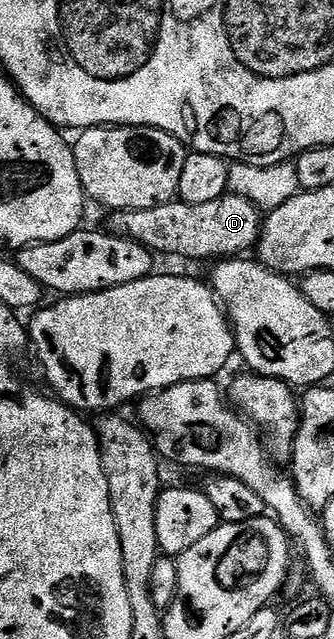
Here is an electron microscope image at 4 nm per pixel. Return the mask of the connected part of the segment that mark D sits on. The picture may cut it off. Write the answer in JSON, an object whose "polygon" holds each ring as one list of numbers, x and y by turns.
{"polygon":[[227,192,223,197,214,199,214,203,186,203,179,199,173,199,145,209,118,209,107,214,107,228,117,237,126,237,130,241,137,241,151,249,153,254,165,253,168,257,189,257,192,261,219,262,221,259,236,259,247,249,255,250,260,239,262,228,262,211,248,199,242,199]]}

